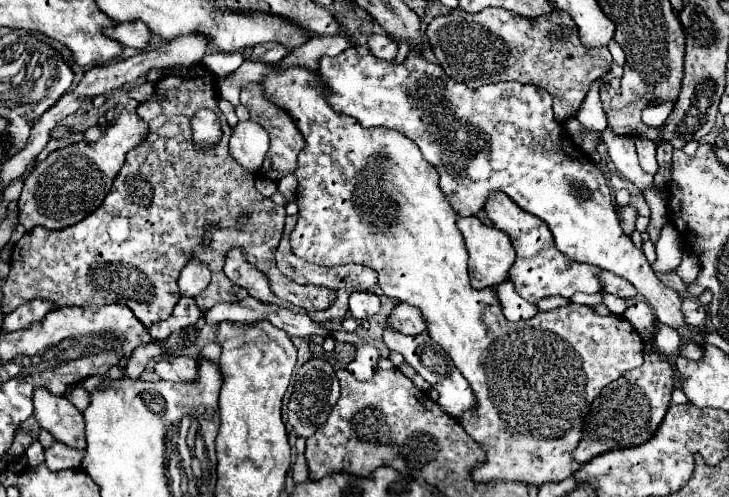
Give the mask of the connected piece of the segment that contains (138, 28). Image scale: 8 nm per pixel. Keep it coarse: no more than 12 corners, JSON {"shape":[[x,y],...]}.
{"shape":[[141,20],[121,22],[107,36],[145,50],[153,36]]}

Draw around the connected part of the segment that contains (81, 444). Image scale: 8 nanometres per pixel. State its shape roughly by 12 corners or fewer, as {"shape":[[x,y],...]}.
{"shape":[[47,388],[33,390],[33,416],[55,440],[85,448],[83,414]]}

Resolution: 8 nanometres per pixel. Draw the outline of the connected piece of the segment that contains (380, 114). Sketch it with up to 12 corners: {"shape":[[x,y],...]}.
{"shape":[[409,52],[319,60],[337,112],[411,138],[457,214],[493,192],[629,280],[701,360],[549,92]]}

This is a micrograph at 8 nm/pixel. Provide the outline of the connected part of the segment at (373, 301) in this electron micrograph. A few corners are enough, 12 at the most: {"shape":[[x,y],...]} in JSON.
{"shape":[[353,292],[349,310],[357,320],[379,312],[379,296]]}

